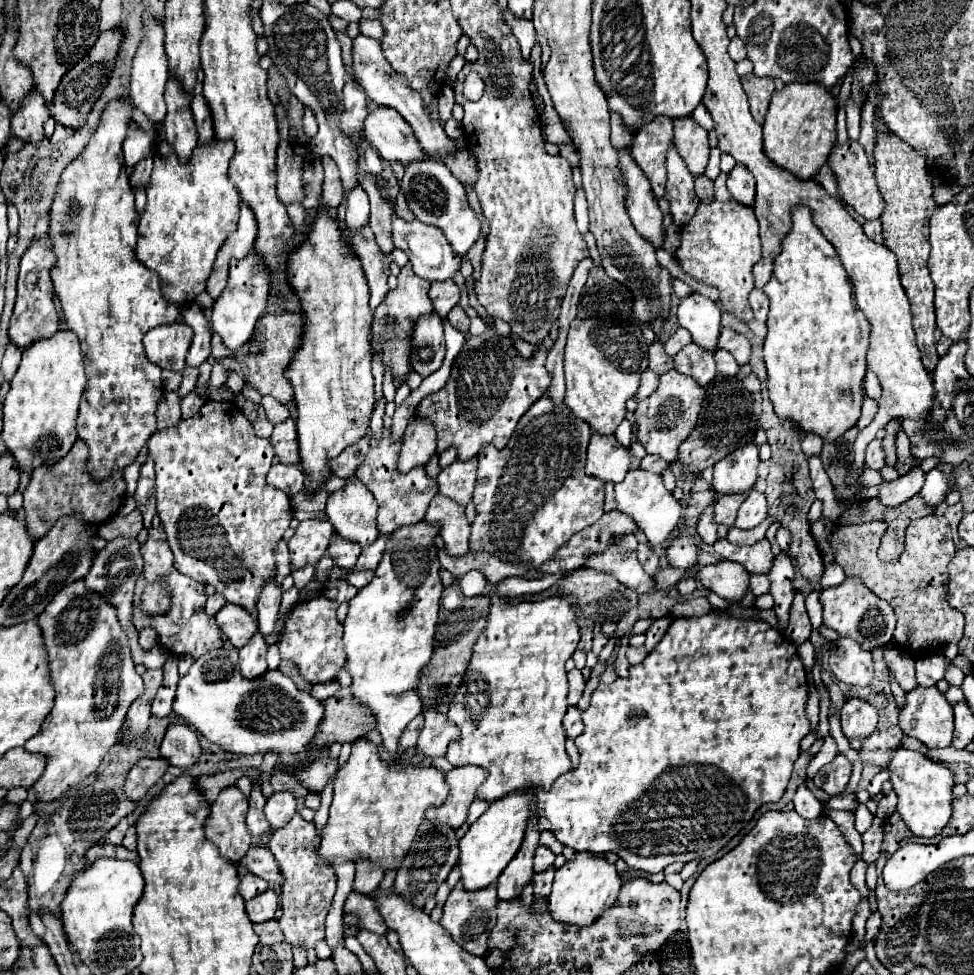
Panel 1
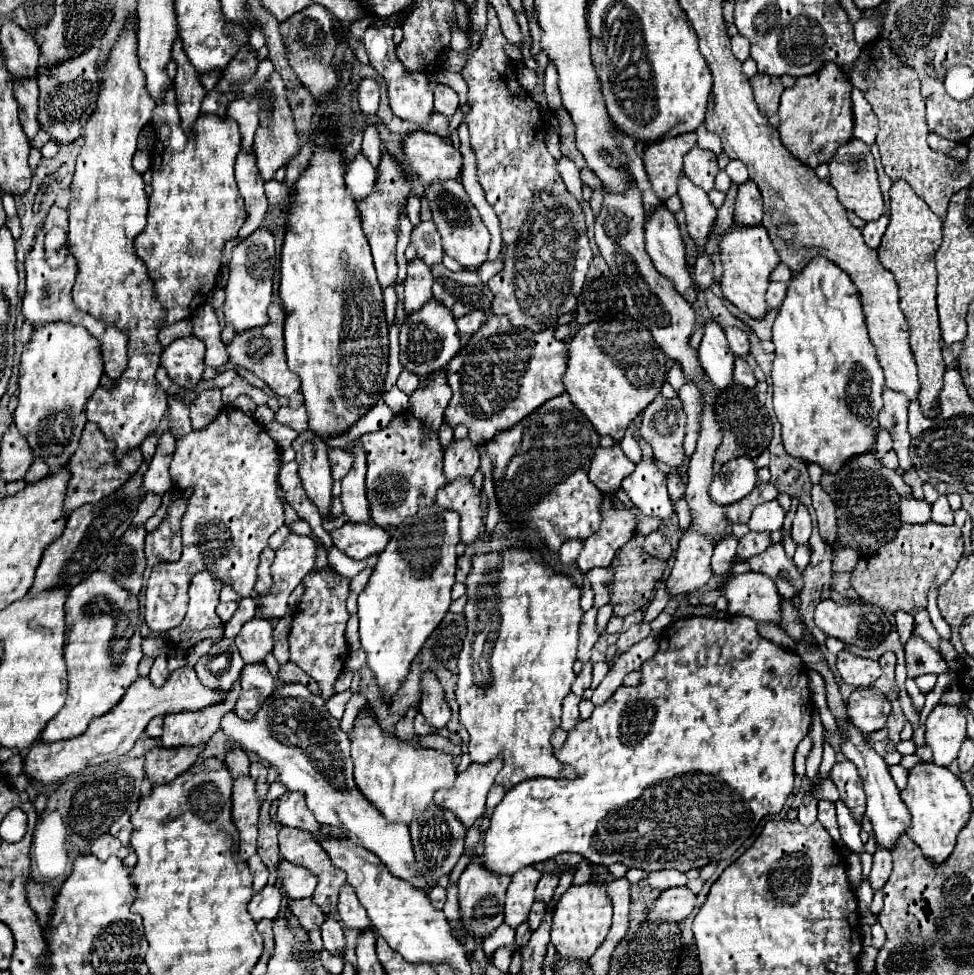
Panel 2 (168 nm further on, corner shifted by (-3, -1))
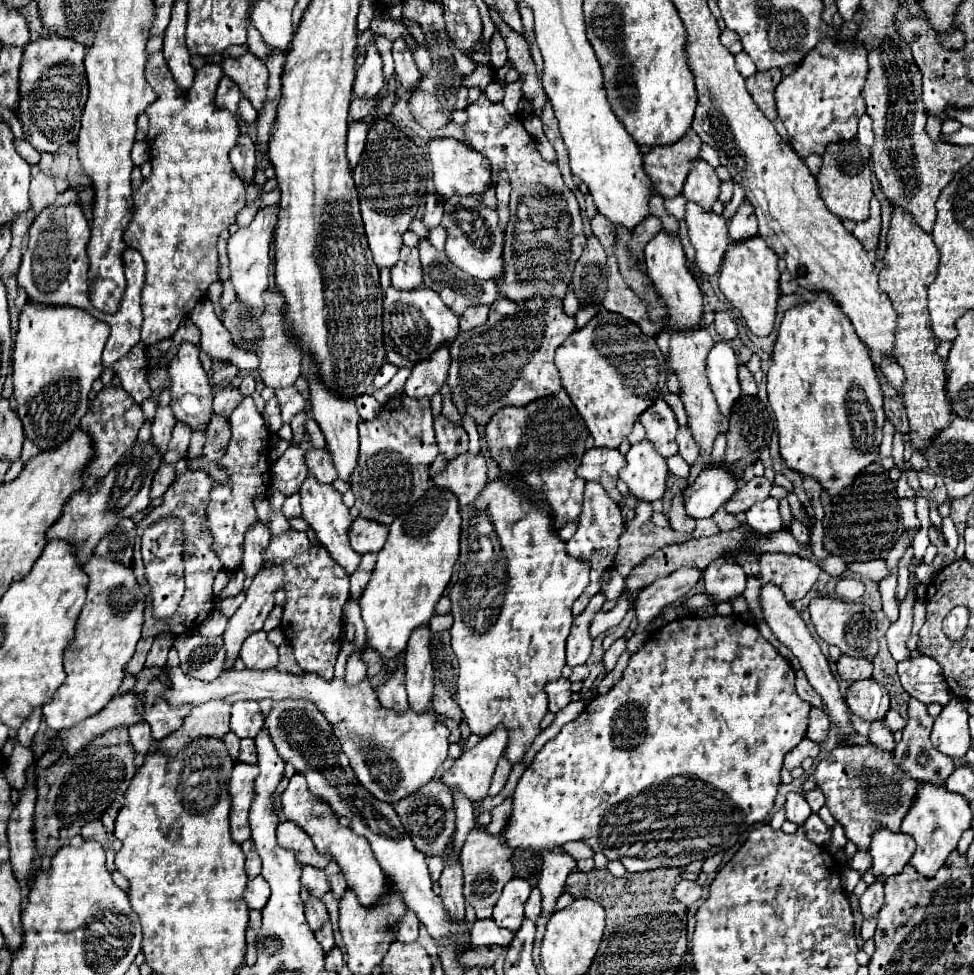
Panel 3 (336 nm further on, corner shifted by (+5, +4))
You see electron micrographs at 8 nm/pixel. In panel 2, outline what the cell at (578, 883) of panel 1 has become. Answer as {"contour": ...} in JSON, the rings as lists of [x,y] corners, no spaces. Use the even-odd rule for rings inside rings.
{"contour":[[[589,881],[583,885],[571,885],[553,909],[551,943],[561,955],[567,955],[571,959],[589,959],[605,941],[605,935],[611,927],[611,911],[613,905],[603,883]]]}

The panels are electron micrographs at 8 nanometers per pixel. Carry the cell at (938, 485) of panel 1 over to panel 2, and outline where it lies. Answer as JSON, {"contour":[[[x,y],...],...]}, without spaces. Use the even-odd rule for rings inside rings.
{"contour":[[[939,495],[939,499],[933,503],[933,513],[931,513],[931,519],[937,521],[937,523],[953,523],[953,511],[947,503],[947,495]]]}

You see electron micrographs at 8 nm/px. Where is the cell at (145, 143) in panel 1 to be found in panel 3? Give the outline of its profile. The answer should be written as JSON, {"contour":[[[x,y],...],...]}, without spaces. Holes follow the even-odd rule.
{"contour":[[[135,142],[131,158],[133,158],[133,164],[140,167],[145,160],[149,160],[149,144],[147,142]]]}

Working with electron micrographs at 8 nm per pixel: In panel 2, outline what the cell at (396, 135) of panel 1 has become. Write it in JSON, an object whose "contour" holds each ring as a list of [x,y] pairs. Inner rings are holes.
{"contour":[[[427,131],[405,133],[401,149],[407,165],[425,185],[429,185],[429,181],[457,179],[461,175],[461,153],[439,135]]]}

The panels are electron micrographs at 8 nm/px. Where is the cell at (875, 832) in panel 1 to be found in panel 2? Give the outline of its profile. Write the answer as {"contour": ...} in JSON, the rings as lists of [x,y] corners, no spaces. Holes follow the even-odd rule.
{"contour":[[[879,845],[873,853],[873,867],[871,867],[871,875],[869,875],[871,887],[881,889],[885,885],[885,881],[889,879],[889,873],[891,873],[891,855],[885,847]]]}

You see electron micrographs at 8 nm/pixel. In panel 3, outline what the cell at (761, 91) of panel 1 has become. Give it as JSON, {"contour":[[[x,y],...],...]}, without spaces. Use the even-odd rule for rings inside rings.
{"contour":[[[773,68],[773,70],[769,70],[769,72],[757,72],[757,74],[753,74],[751,78],[747,78],[747,90],[749,90],[749,94],[753,96],[753,100],[755,100],[755,104],[759,106],[759,110],[773,122],[773,126],[775,126],[775,130],[779,132],[779,136],[789,144],[789,138],[787,138],[787,130],[785,130],[785,126],[783,126],[783,122],[779,120],[779,116],[777,116],[777,110],[775,110],[775,88],[777,88],[777,84],[781,82],[781,70],[777,70],[777,68]]]}

